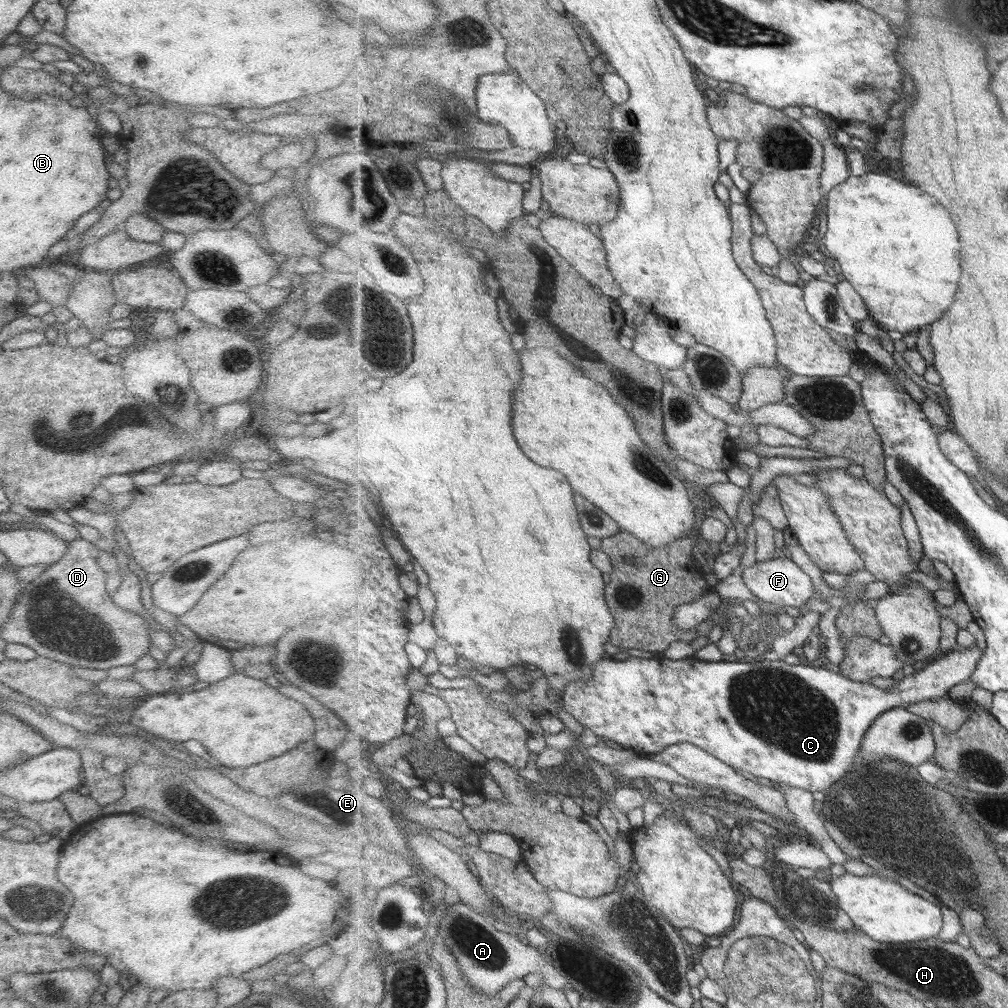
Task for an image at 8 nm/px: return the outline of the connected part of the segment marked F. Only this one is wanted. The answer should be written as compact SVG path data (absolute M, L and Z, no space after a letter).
M790 556L758 561L751 568L744 570L743 577L746 587L750 589L753 595L767 603L779 606L785 605L801 608L801 606L806 604L808 598L816 594L812 579Z

